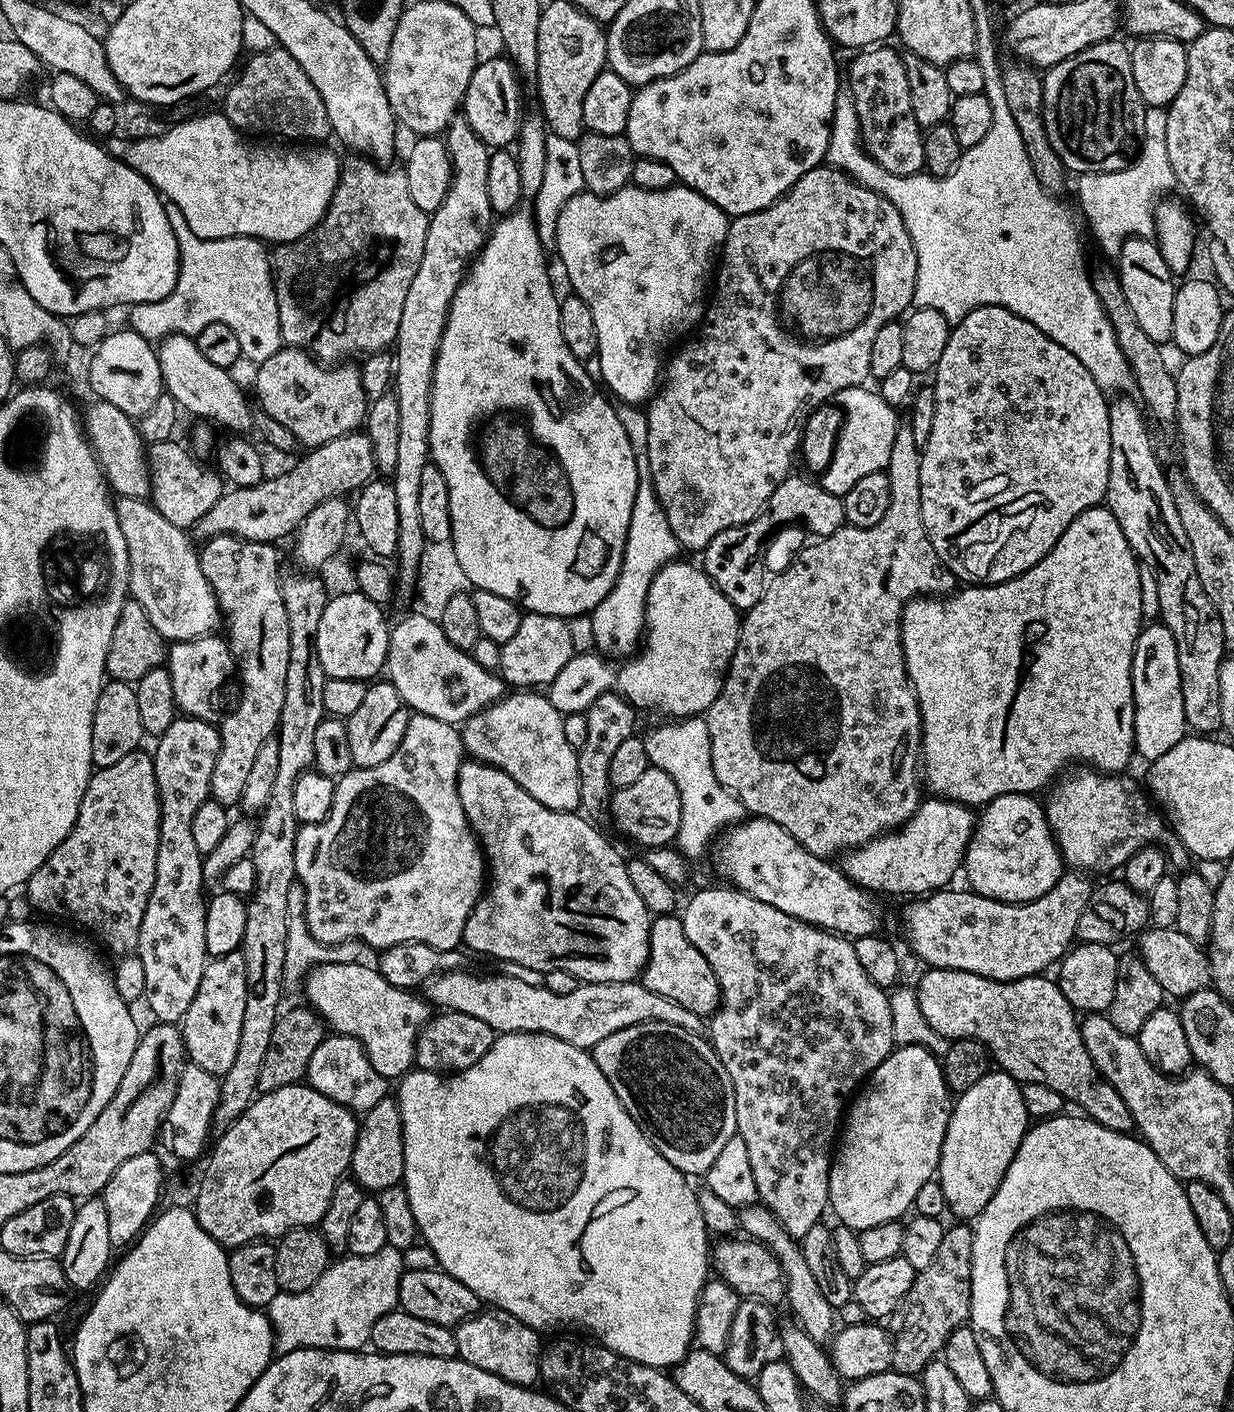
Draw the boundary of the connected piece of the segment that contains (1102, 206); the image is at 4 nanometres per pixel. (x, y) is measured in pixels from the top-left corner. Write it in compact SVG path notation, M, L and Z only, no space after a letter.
M1148 108L1144 114L1144 142L1140 145L1140 153L1136 156L1136 159L1132 163L1127 164L1122 170L1117 172L1081 172L1075 177L1076 180L1076 200L1080 203L1079 215L1082 217L1084 215L1084 220L1088 223L1088 228L1092 231L1092 236L1094 239L1100 243L1100 248L1104 252L1112 252L1112 254L1119 253L1120 248L1124 245L1125 240L1130 239L1132 236L1142 236L1145 238L1152 238L1156 235L1156 206L1160 203L1162 197L1171 188L1175 189L1177 187L1176 175L1174 170L1170 166L1170 154L1166 154L1166 118L1168 117L1167 111L1162 108Z

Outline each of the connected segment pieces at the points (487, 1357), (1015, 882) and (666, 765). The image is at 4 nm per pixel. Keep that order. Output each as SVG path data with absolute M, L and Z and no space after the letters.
M489 1307L456 1325L454 1331L456 1356L470 1362L470 1366L478 1366L478 1370L486 1370L486 1374L494 1374L523 1388L533 1387L539 1381L541 1333L514 1318L514 1314L504 1312L501 1308Z
M1026 792L1002 794L979 809L976 828L972 832L962 865L963 875L968 875L967 887L971 891L1007 904L1029 904L1034 898L1042 898L1042 894L1051 890L1058 878L1064 875L1066 865L1059 848L1056 847L1056 839L1052 836L1048 813L1045 805L1036 800L1039 799L1035 795Z
M685 717L679 720L666 722L668 724L652 729L647 735L643 735L644 745L649 763L658 769L662 769L673 778L678 787L681 799L681 821L678 824L678 834L675 843L677 849L691 861L707 855L715 838L725 829L734 824L741 823L746 817L745 807L732 792L725 789L718 782L713 770L713 756L710 752L710 734L707 721L703 717Z

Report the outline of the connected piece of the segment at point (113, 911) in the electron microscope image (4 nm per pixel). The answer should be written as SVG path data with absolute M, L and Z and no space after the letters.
M137 750L114 762L114 766L96 768L82 794L82 806L70 834L66 834L63 842L28 879L26 897L29 903L37 913L69 916L74 923L89 928L113 952L113 957L135 953L142 914L146 914L146 902L150 902L150 890L154 890L159 829L158 782L154 778L154 762L147 751Z

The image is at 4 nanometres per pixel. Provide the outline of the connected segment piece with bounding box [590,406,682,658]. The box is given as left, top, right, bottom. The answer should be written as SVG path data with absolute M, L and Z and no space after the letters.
M636 406L621 407L619 413L622 426L626 430L626 438L630 438L630 446L636 455L638 490L634 494L634 510L630 514L630 530L626 538L624 557L620 563L620 573L610 594L606 594L606 598L602 598L602 602L598 602L598 606L590 613L592 640L596 643L595 651L608 658L628 658L641 647L646 631L644 619L650 586L656 575L668 564L673 563L679 557L676 555L681 555L682 552L678 538L674 538L674 530L670 530L670 522L666 522L666 514L658 502L652 475L648 469L647 415Z

